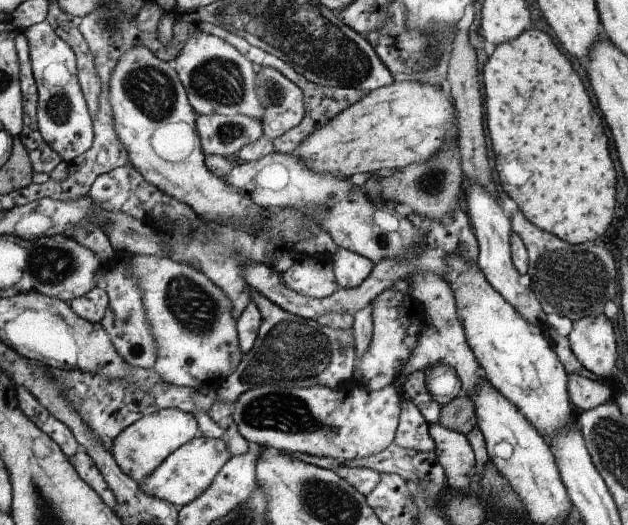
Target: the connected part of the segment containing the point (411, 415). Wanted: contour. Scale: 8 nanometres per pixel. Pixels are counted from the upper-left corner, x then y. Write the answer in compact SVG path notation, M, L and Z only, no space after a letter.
M401 397L401 415L393 443L401 448L417 452L434 452L435 441L429 432L429 423L422 412L412 403Z

